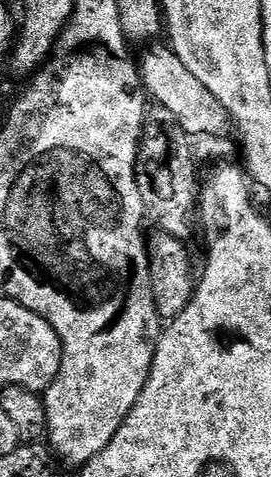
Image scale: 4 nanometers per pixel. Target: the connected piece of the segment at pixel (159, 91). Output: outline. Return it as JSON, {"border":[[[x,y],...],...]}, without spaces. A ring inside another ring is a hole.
{"border":[[[153,44],[139,54],[139,69],[141,84],[150,99],[153,98],[160,109],[165,110],[182,128],[188,136],[202,134],[205,138],[221,138],[230,133],[231,123],[229,114],[223,106],[203,88],[203,84],[183,65],[183,60],[175,56],[175,52],[168,45]]]}

